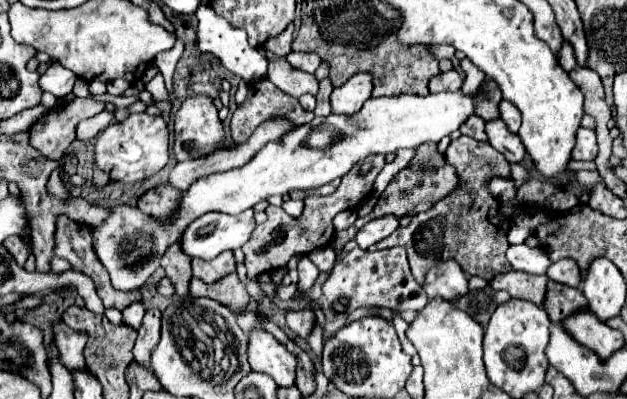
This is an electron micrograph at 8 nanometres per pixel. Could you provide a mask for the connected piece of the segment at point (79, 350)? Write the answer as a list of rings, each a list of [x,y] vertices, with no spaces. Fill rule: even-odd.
[[[65,322],[55,324],[55,346],[61,356],[61,364],[71,372],[89,372],[83,360],[83,348],[85,348],[87,336],[81,332],[75,332],[65,326]]]

